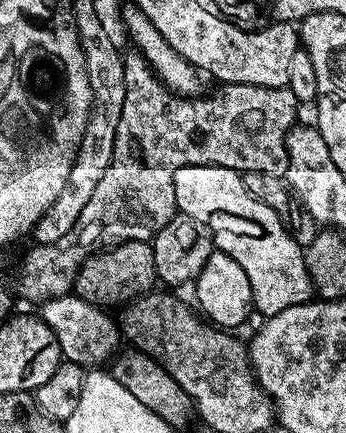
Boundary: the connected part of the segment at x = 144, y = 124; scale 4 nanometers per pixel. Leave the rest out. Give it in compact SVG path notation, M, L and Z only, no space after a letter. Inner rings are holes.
M137 50L127 51L124 56L126 65L126 97L122 107L122 117L114 135L114 153L110 165L104 170L104 178L100 178L100 186L92 190L92 198L88 198L88 206L80 210L80 218L76 218L76 226L60 238L60 242L38 244L22 260L22 273L18 276L17 295L26 300L45 302L61 296L69 296L74 292L74 279L84 261L116 244L126 240L153 241L154 235L167 224L178 212L174 175L189 164L211 164L234 168L243 174L263 172L273 176L282 176L288 166L288 150L286 136L299 119L300 105L292 90L285 88L269 88L268 86L252 86L251 84L222 84L219 92L211 96L179 95L171 92L157 76L154 69L147 64L145 57Z

